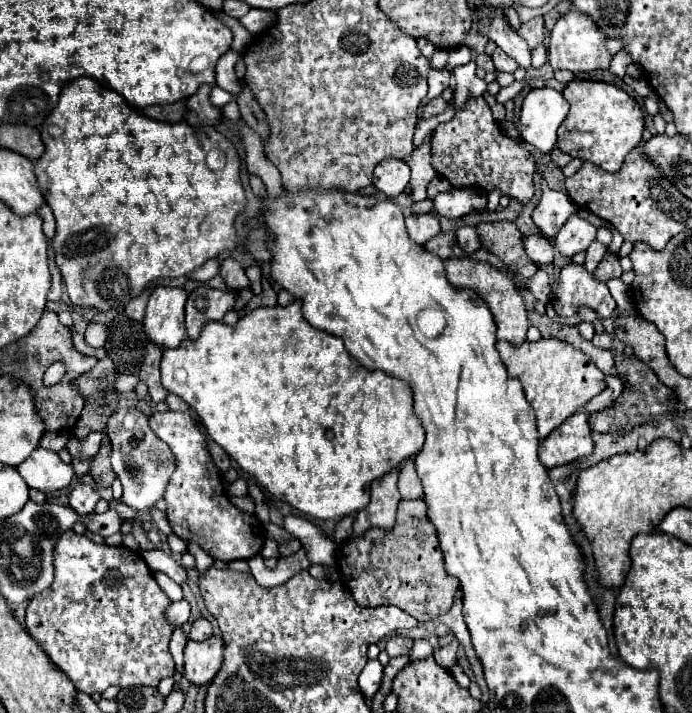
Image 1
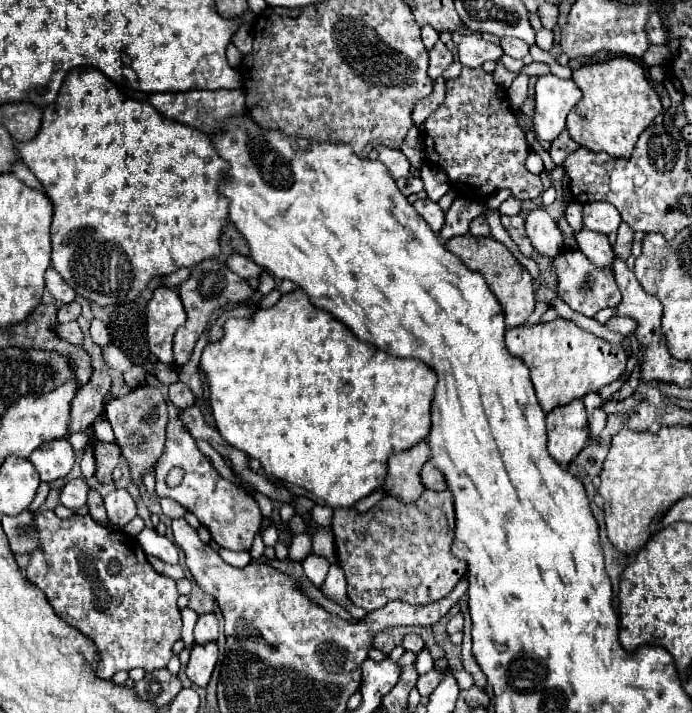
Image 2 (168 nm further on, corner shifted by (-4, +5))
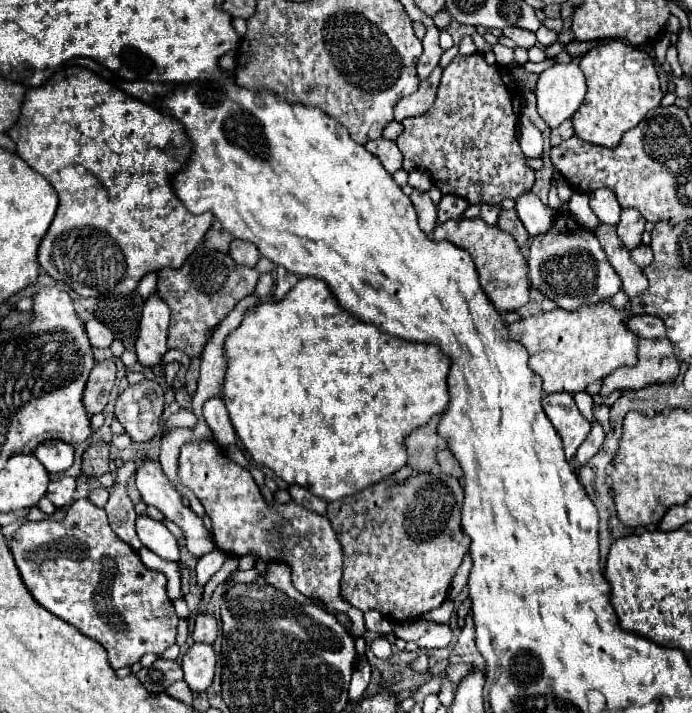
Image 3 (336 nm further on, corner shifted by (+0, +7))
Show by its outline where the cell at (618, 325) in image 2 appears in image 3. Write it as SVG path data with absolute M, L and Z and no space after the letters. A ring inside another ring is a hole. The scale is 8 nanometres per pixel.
M632 314L624 320L624 326L634 332L636 336L642 336L642 338L662 338L666 336L666 328L664 328L664 322L656 316L650 316L650 314Z

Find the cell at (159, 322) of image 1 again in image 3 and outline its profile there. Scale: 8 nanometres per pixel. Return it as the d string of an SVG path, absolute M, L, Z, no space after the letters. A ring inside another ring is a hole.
M152 294L142 308L142 322L136 340L136 354L142 366L154 366L162 362L166 354L166 336L168 336L170 308L168 304Z

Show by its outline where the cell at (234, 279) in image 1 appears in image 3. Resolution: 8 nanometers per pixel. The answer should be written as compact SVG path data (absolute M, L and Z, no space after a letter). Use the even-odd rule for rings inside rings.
M232 240L228 254L230 254L232 260L236 260L236 264L242 264L246 268L252 268L260 260L260 254L258 254L256 246L248 244L248 242L242 242L242 240Z

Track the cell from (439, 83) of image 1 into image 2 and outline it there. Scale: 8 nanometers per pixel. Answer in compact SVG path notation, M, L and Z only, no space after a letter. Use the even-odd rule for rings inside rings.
M438 42L428 54L430 54L428 76L434 80L434 78L438 78L452 64L452 52L448 52L448 48L442 42Z

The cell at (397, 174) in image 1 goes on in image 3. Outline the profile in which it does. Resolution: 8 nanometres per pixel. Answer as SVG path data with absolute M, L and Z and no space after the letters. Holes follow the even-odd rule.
M386 138L370 140L370 142L366 144L366 150L372 152L374 156L378 156L380 162L382 162L382 166L384 166L390 174L394 174L396 170L402 168L402 152L398 150L396 142L386 140Z

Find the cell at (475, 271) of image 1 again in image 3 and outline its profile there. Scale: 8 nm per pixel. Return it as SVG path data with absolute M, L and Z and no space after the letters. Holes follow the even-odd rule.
M480 218L450 220L450 222L444 222L434 228L432 240L434 242L448 240L472 256L478 276L480 276L480 284L498 312L514 312L530 300L528 264L526 264L520 248L514 244L512 236L502 232L498 226L486 226L486 222Z

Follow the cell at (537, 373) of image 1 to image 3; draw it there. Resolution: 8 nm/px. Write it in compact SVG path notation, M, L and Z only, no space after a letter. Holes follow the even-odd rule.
M598 302L576 312L556 308L528 316L510 324L508 332L510 338L528 350L528 366L542 378L546 394L576 394L586 390L588 384L610 376L614 370L636 364L636 334L624 328L624 318L624 310L612 308L608 302Z

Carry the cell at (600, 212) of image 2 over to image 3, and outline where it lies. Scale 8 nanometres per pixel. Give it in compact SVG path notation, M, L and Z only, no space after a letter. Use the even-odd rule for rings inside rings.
M600 188L600 190L590 192L590 208L602 224L610 224L610 226L618 224L622 208L620 208L616 196L608 188Z

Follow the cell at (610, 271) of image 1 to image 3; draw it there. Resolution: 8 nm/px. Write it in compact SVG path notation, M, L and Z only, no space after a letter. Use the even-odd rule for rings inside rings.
M622 210L620 224L616 226L618 228L618 238L622 240L622 244L628 250L634 250L642 240L646 220L642 216L638 216L638 214L640 212L636 212L636 210Z

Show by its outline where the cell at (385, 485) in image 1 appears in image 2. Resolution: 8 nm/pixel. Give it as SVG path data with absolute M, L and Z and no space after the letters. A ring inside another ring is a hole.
M426 440L416 446L394 454L388 460L388 476L386 476L386 494L396 496L402 502L414 502L426 488L422 486L422 466L430 460L430 446Z

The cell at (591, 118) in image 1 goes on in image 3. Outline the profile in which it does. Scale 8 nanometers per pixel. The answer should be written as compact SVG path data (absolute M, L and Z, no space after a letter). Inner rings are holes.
M608 42L592 48L580 58L588 92L576 114L572 116L574 132L580 140L606 148L616 148L620 138L660 104L662 90L654 60L644 50L624 42Z

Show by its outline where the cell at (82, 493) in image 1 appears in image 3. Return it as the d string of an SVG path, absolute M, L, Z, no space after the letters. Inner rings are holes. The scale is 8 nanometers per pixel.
M60 476L60 478L56 478L56 480L50 482L46 496L48 496L48 500L50 500L56 508L60 508L60 506L72 504L74 492L76 492L76 478Z

